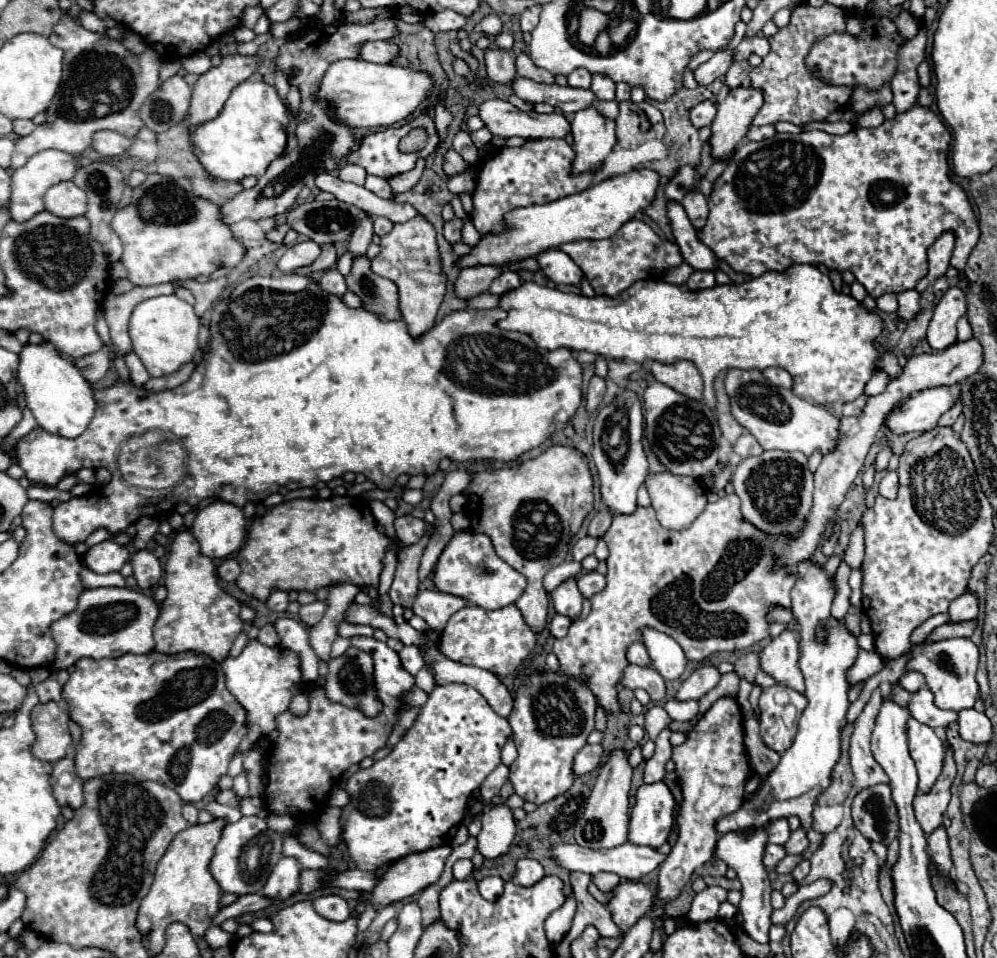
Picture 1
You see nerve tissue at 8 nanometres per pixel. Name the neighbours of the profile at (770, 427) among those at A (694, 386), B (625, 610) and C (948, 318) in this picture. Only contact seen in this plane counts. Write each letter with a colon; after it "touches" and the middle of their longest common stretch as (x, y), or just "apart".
A: apart
B: touches (838, 436)
C: apart

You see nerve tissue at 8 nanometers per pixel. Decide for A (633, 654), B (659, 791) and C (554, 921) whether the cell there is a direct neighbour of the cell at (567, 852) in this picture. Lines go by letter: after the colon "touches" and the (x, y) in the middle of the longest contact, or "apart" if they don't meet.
A: apart
B: touches (641, 844)
C: apart

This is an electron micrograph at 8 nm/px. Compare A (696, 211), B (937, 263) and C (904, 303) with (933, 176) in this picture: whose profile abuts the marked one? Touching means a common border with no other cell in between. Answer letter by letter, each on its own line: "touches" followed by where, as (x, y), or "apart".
A: touches (707, 214)
B: touches (931, 245)
C: touches (905, 290)

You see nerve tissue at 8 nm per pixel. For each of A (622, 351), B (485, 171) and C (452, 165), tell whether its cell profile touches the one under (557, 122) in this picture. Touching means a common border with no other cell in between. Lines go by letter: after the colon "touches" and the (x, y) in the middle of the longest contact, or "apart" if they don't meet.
A: apart
B: touches (545, 138)
C: apart

